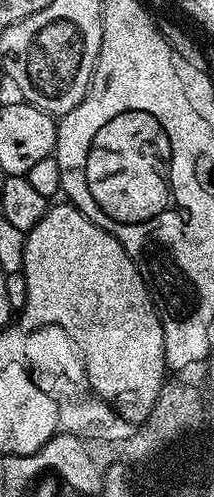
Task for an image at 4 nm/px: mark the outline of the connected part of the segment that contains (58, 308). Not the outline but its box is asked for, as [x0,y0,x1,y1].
[19,203,167,418]

